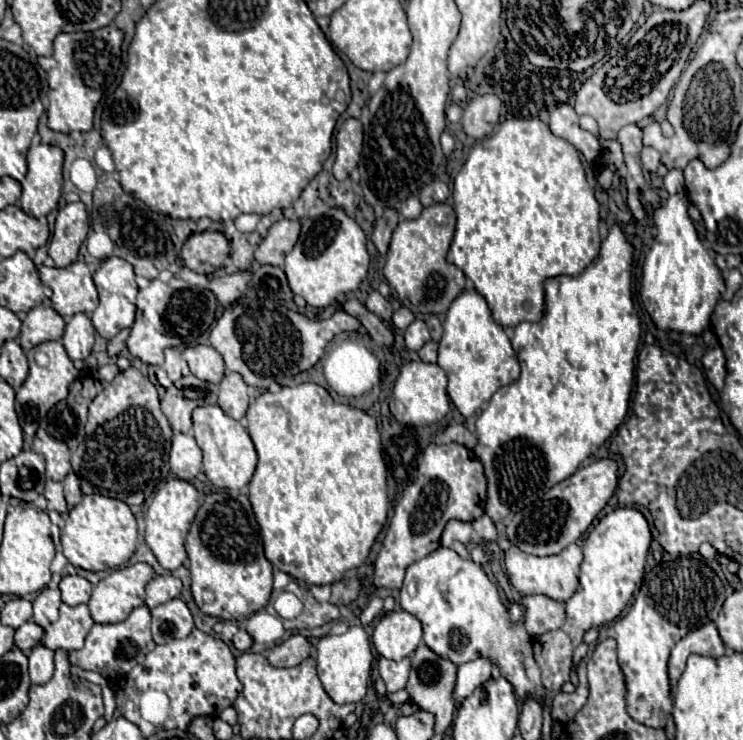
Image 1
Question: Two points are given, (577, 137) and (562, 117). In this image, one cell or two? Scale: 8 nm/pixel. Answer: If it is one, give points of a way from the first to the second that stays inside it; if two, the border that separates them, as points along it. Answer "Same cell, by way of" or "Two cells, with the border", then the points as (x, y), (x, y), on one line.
Same cell, by way of (567, 128)

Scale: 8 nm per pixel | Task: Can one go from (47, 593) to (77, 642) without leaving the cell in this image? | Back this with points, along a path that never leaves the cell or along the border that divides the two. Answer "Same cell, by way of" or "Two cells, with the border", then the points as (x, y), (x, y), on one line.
Two cells, with the border (45, 629), (50, 624), (52, 624), (53, 621), (57, 620), (57, 617), (59, 617), (60, 606), (63, 603)

